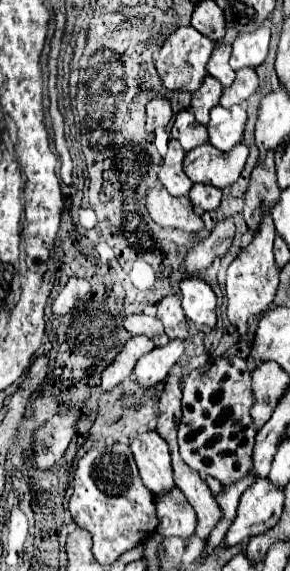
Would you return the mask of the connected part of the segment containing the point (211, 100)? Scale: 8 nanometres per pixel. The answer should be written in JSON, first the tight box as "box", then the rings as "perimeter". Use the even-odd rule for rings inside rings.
{"box":[191,75,223,125],"perimeter":[[[205,75],[205,83],[201,83],[201,87],[193,93],[193,97],[191,97],[191,109],[193,109],[195,119],[201,125],[209,123],[209,111],[211,111],[211,107],[215,107],[219,103],[221,89],[223,87],[221,87],[221,83],[215,77]]]}

